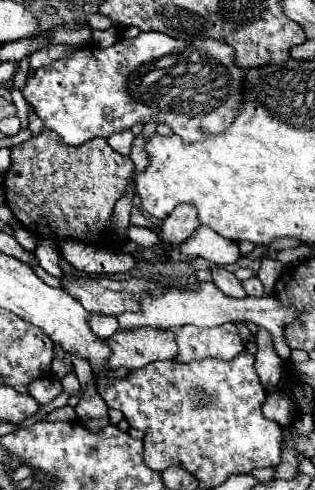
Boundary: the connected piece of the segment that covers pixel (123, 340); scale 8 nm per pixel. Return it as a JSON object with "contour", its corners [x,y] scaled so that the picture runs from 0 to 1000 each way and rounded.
{"contour":[[[441,667],[422,676],[371,676],[340,692],[340,700],[359,712],[346,733],[352,753],[441,753],[467,741],[549,733],[562,724],[556,684],[537,671]]]}

